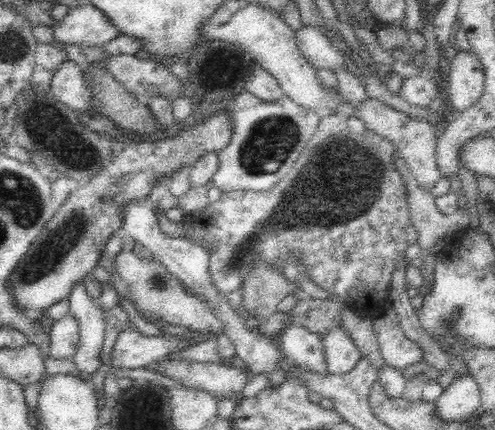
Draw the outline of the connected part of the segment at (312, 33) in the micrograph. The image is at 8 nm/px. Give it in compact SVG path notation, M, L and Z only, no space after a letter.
M303 25L295 33L296 44L304 58L314 69L322 67L329 71L337 71L343 65L343 54L339 52L319 29Z

